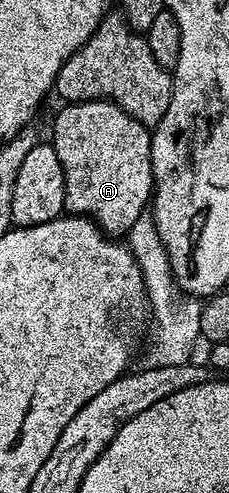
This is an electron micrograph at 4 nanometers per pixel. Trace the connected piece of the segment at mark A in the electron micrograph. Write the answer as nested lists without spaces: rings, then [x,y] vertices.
[[[106,98],[65,103],[62,108],[53,119],[51,142],[63,165],[66,208],[92,219],[110,237],[128,236],[131,225],[146,214],[153,194],[150,128]]]

